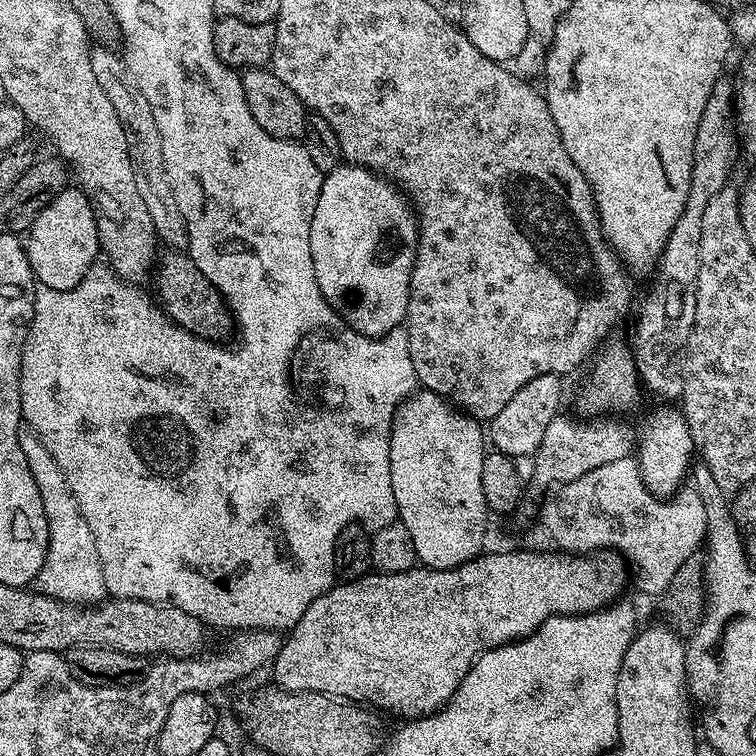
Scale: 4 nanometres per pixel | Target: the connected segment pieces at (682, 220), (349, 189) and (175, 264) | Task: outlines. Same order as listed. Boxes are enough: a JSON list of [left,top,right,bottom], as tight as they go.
[[630,76,742,399],[310,163,418,336],[154,250,234,342]]

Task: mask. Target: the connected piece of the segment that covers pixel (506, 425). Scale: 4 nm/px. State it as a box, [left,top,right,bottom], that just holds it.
[486,374,564,458]

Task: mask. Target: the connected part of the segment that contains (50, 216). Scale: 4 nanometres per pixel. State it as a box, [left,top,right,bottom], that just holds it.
[26,186,101,290]

